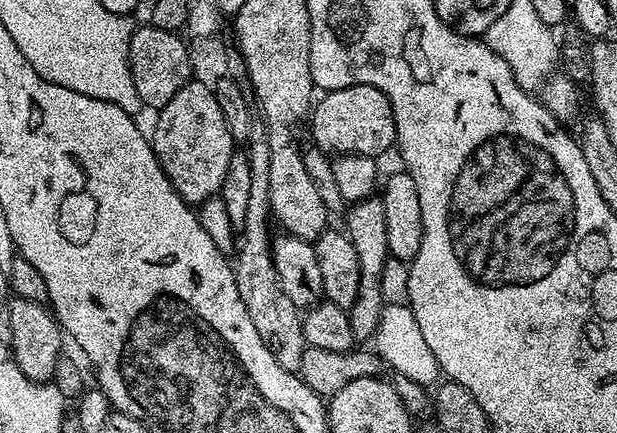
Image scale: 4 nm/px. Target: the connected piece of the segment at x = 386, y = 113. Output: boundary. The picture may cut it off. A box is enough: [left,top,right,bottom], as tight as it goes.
[309,84,395,157]

